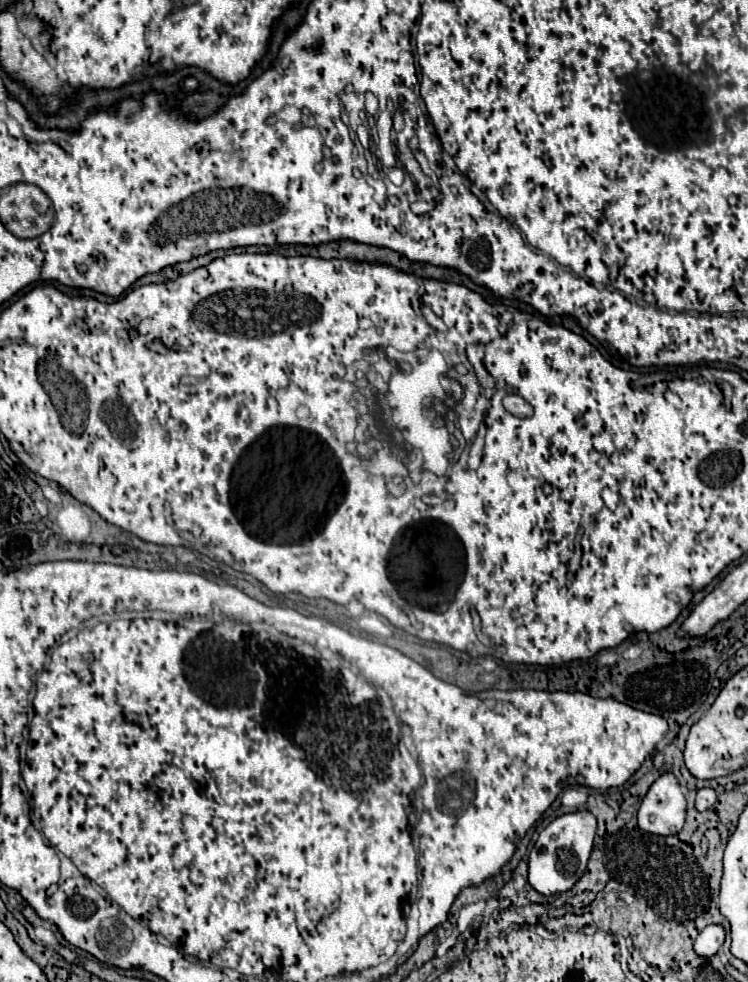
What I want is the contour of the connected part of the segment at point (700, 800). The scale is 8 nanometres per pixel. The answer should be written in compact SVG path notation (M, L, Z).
M700 789L696 795L696 809L698 811L706 811L716 803L716 791L714 789Z

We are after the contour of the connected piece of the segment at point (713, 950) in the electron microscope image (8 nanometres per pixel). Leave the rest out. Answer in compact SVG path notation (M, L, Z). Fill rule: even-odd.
M708 925L694 941L694 951L700 959L714 957L724 945L724 929L720 925Z

